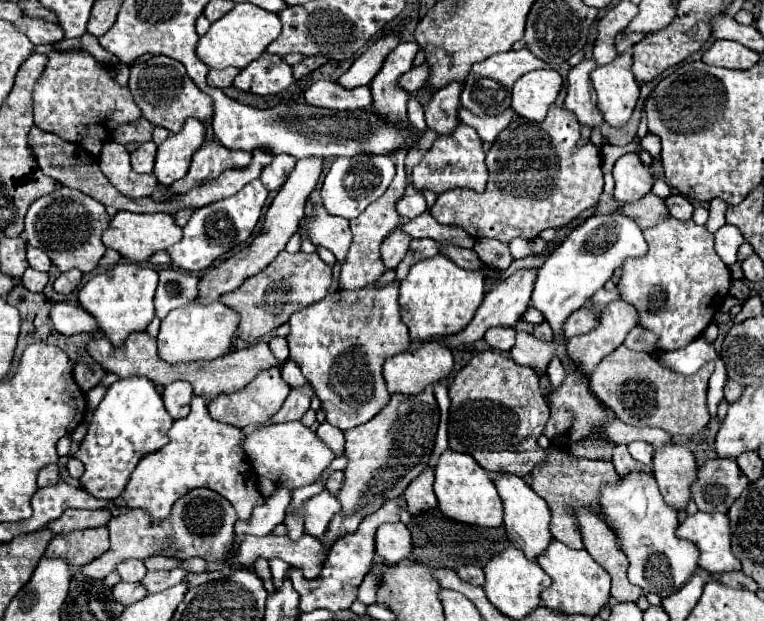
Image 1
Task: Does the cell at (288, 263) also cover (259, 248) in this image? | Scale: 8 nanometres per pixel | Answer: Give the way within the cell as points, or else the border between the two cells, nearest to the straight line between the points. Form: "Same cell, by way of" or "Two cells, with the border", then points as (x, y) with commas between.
Two cells, with the border (218, 301), (223, 294), (238, 288), (249, 276), (254, 276), (261, 272), (263, 268), (266, 268), (275, 260), (277, 254), (280, 254), (285, 249)

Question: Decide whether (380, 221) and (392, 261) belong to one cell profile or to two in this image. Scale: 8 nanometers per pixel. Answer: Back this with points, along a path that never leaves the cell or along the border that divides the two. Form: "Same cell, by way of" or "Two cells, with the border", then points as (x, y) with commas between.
Two cells, with the border (387, 269), (380, 255), (380, 247), (384, 239), (389, 237), (393, 230), (397, 229), (397, 226), (401, 225)

